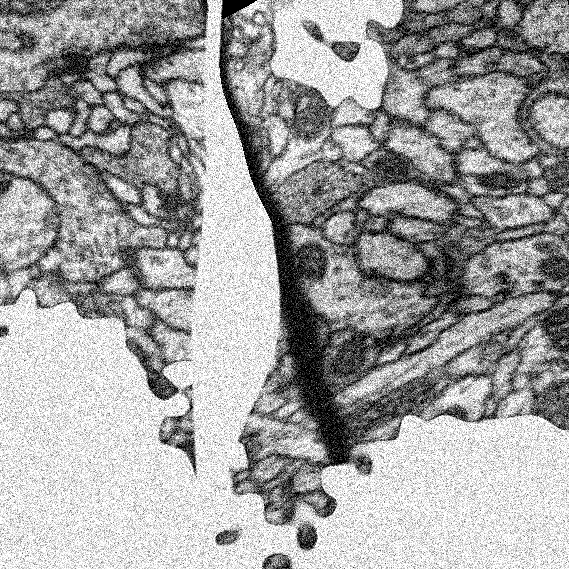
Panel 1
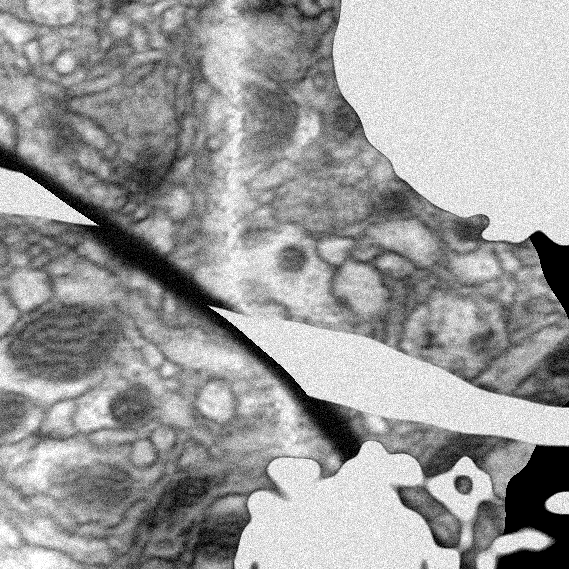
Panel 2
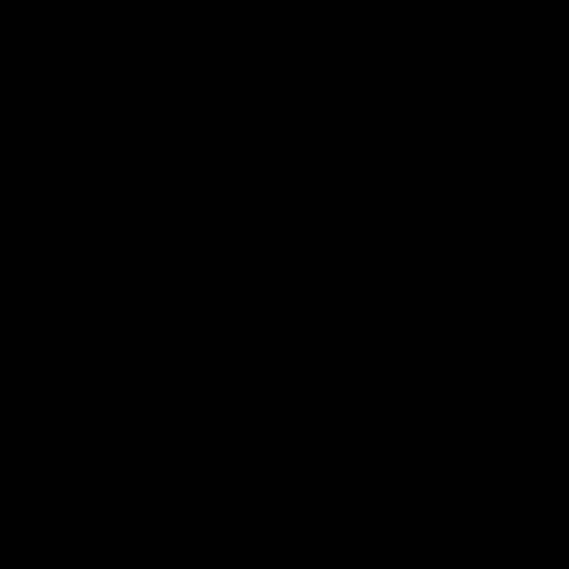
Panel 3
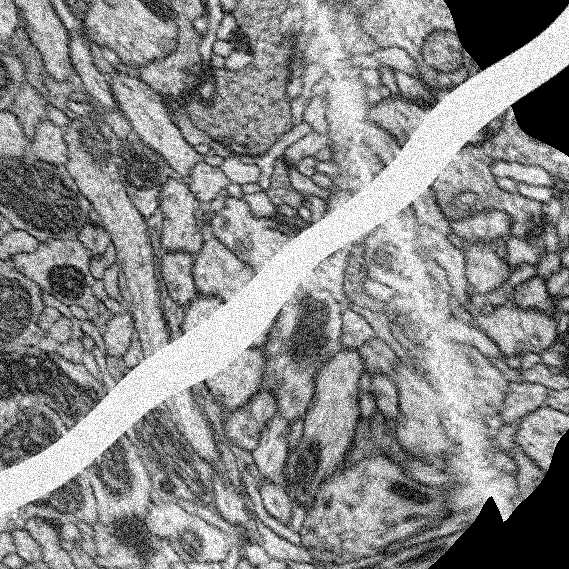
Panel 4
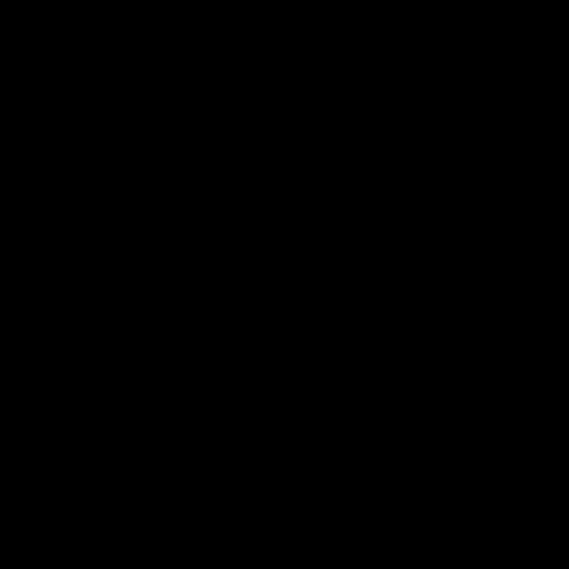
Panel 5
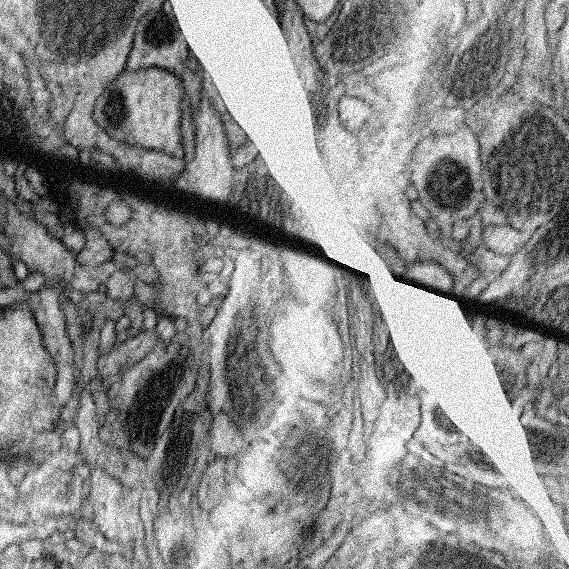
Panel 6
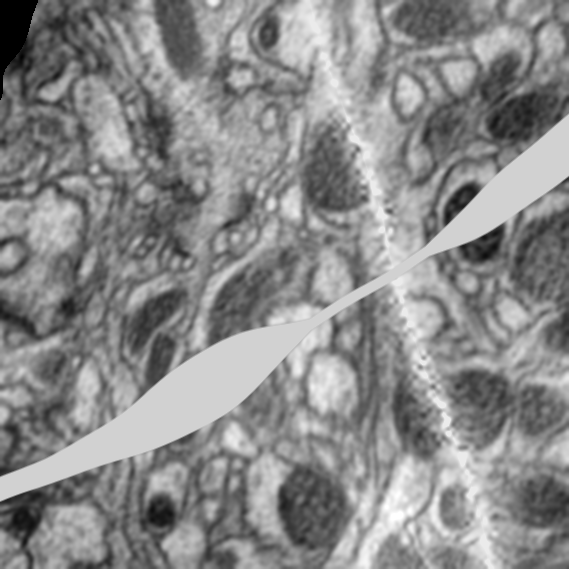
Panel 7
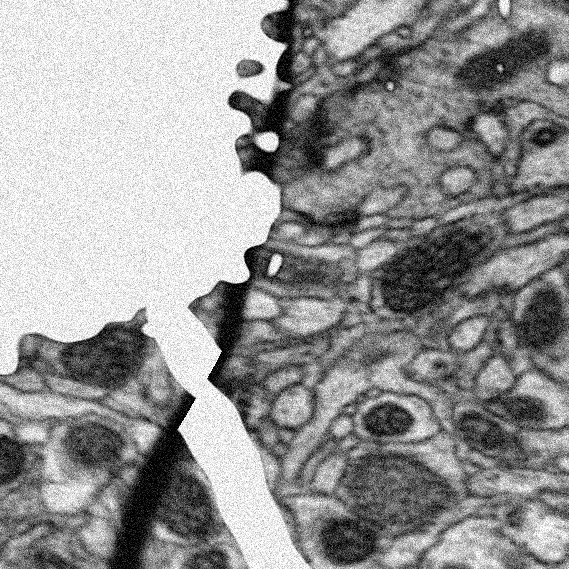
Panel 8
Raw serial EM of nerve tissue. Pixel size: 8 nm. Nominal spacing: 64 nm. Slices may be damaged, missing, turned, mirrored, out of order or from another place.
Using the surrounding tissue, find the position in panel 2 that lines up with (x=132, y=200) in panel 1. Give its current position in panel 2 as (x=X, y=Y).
(x=104, y=154)

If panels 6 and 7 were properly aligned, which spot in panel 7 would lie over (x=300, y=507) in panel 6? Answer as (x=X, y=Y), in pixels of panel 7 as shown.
(x=296, y=557)

